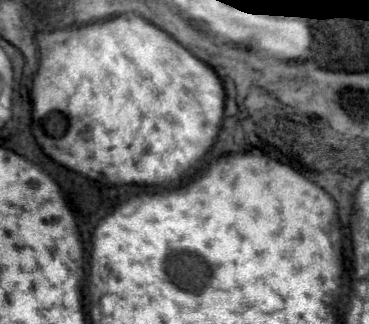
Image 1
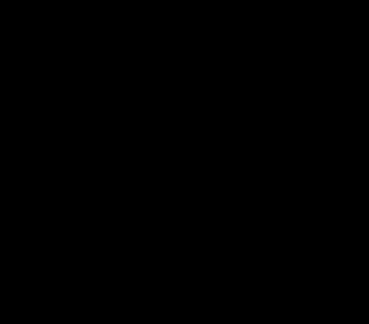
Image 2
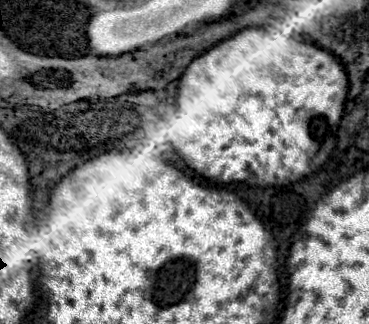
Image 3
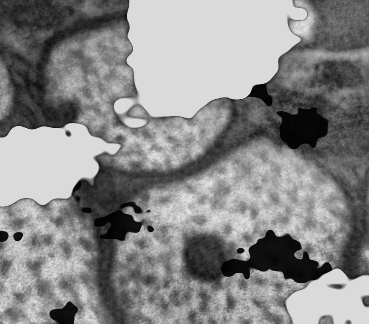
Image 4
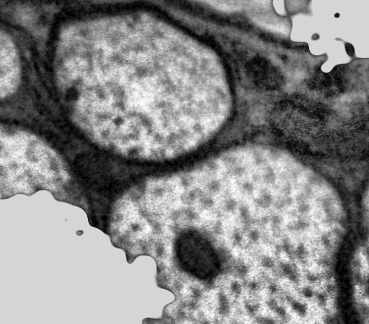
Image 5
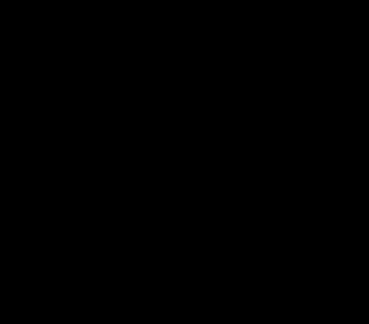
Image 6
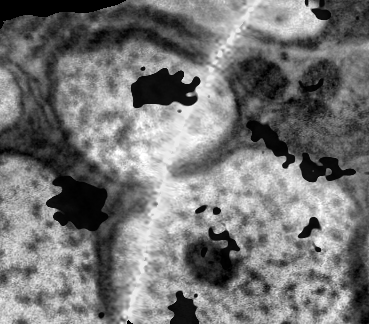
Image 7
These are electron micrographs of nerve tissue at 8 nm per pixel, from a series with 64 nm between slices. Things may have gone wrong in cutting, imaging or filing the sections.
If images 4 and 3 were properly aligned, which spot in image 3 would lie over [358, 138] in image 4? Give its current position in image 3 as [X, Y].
[38, 135]

